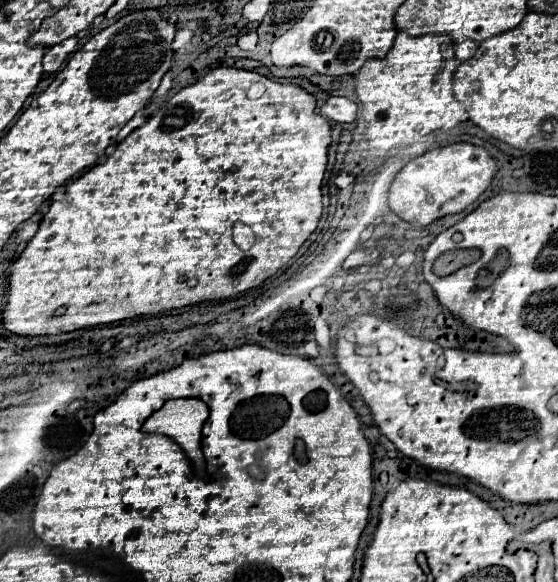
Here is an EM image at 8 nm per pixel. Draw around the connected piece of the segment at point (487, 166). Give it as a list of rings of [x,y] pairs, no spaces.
[[[456,142],[442,148],[434,148],[410,160],[398,172],[398,176],[394,178],[390,186],[388,204],[390,204],[390,210],[402,220],[416,226],[428,226],[436,218],[462,212],[472,202],[476,202],[484,194],[484,190],[490,186],[496,172],[498,172],[496,160],[482,146]]]

